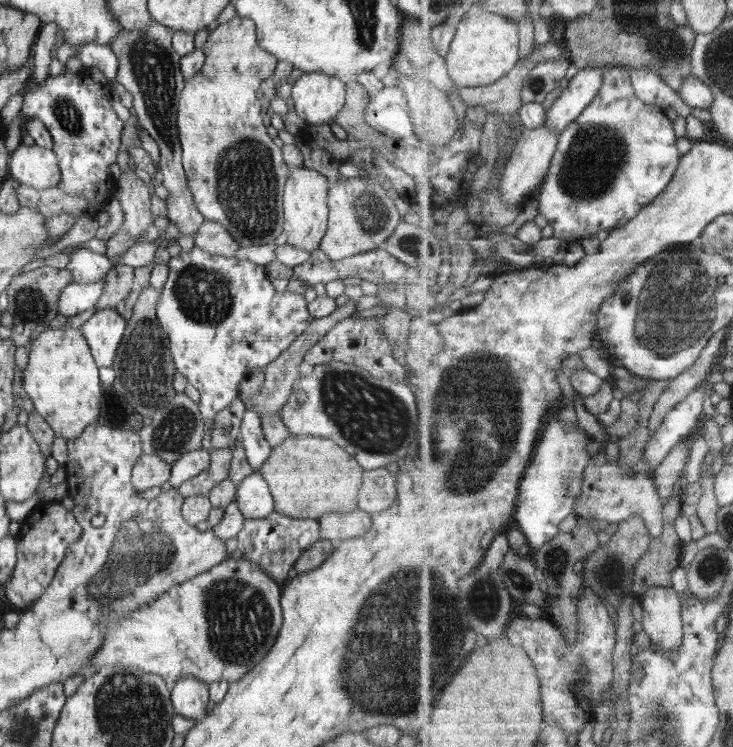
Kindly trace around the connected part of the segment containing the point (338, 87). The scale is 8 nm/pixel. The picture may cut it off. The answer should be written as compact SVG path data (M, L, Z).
M304 73L294 82L290 103L306 123L319 125L335 118L346 95L345 82L336 75Z

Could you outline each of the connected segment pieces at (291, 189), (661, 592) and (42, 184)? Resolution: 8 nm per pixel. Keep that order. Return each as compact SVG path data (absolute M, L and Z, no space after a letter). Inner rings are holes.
M298 166L288 171L283 190L283 231L286 242L298 249L312 252L319 248L328 222L328 179L316 170Z
M658 586L641 600L643 625L655 646L676 649L686 642L686 604L677 588Z
M21 144L11 152L9 176L35 189L56 187L62 180L58 157L51 148Z

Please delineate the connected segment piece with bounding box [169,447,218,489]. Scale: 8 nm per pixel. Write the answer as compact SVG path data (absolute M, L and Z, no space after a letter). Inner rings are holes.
M218 448L196 449L182 454L176 462L172 463L169 482L174 488L180 488L182 484L190 481L193 477L206 471L210 465L210 453Z

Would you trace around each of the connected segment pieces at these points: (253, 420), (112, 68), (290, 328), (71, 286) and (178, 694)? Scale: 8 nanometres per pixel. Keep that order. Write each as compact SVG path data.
M247 409L240 426L240 438L243 442L245 455L254 470L259 470L272 450L270 443L264 438L263 423L256 412Z
M80 43L76 50L76 58L87 69L96 66L98 70L102 70L108 84L116 84L118 58L110 46L98 46L95 43Z
M196 245L189 252L181 252L177 256L170 257L168 260L169 266L169 277L164 284L164 288L160 291L160 298L156 302L156 318L160 323L161 328L163 329L164 336L168 339L170 353L172 361L174 362L175 369L177 369L188 382L195 386L200 392L200 412L202 413L202 419L204 420L204 426L206 430L210 428L210 424L213 423L215 417L222 411L225 410L228 406L233 404L233 401L236 398L239 398L241 395L240 387L248 377L248 375L253 375L256 372L262 372L265 367L276 360L278 356L292 345L292 342L296 340L302 331L306 331L310 323L313 321L312 315L308 312L306 297L304 294L301 294L298 290L294 292L284 291L278 292L276 288L272 285L272 281L266 277L266 266L256 264L256 262L246 261L236 259L236 257L221 257L218 255L208 254L205 250L202 250Z
M106 278L86 284L78 284L74 281L68 283L58 299L58 314L68 317L76 316L76 314L96 305L104 291L104 282L106 282Z
M194 677L178 678L171 689L171 701L175 714L200 720L206 715L209 685Z

